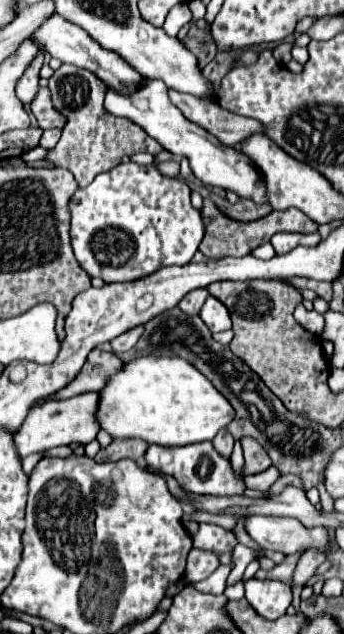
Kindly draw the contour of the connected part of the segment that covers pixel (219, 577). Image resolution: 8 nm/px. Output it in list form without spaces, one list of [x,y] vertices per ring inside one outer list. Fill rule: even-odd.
[[[219,566],[209,578],[201,580],[201,582],[183,582],[185,586],[193,586],[199,592],[207,592],[207,594],[223,594],[225,590],[225,580],[229,576],[231,568],[229,566]]]

